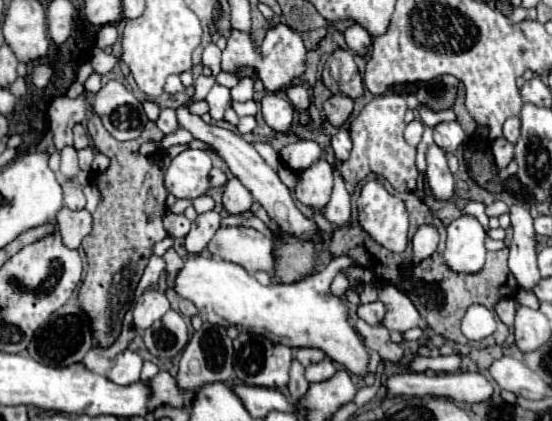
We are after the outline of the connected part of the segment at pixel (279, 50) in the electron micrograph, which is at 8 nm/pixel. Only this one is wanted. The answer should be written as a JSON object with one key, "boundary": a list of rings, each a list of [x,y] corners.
{"boundary":[[[273,24],[269,30],[267,30],[267,36],[265,36],[265,42],[263,42],[263,48],[261,52],[251,52],[251,58],[247,60],[247,68],[243,68],[241,64],[237,64],[233,68],[233,32],[227,40],[227,48],[223,50],[223,58],[221,58],[221,70],[223,72],[231,72],[235,74],[239,80],[241,78],[251,78],[251,80],[261,80],[265,90],[269,92],[277,92],[281,88],[285,88],[287,84],[291,84],[291,80],[295,80],[297,76],[301,76],[301,72],[305,70],[303,62],[305,62],[305,46],[303,46],[303,40],[301,36],[289,28],[287,24]]]}

